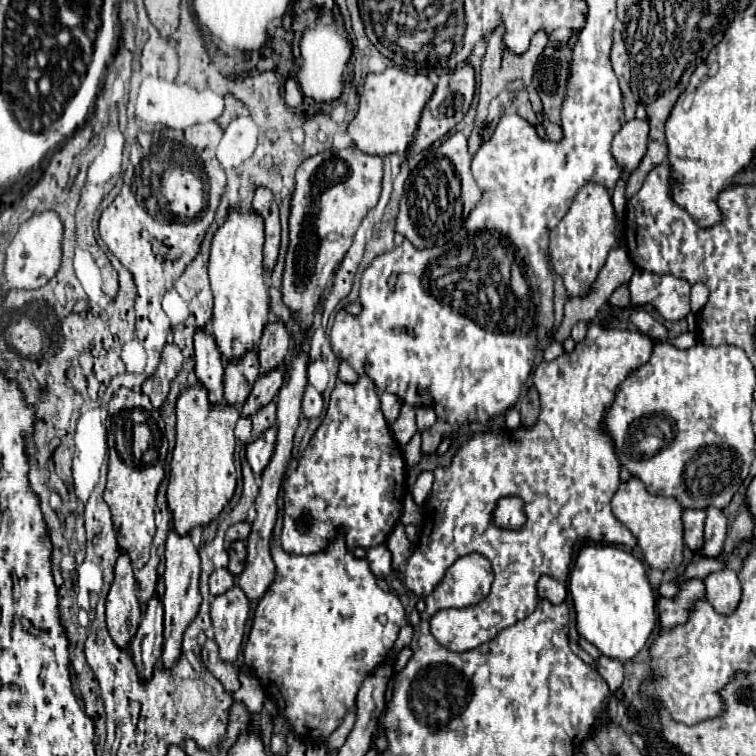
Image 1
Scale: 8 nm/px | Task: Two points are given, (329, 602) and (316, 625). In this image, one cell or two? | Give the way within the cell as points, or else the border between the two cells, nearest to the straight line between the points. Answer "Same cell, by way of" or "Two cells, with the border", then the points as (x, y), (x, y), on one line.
Same cell, by way of (321, 613)

